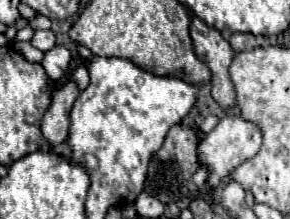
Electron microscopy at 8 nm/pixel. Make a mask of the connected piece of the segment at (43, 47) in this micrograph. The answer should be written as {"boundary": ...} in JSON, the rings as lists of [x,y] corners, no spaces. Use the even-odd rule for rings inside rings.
{"boundary":[[[35,31],[31,37],[31,45],[37,47],[39,51],[49,51],[55,45],[55,35],[53,31]]]}

